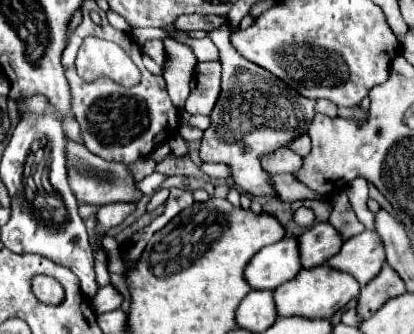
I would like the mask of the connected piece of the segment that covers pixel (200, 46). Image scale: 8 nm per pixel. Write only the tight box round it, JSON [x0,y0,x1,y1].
[161,25,219,61]

